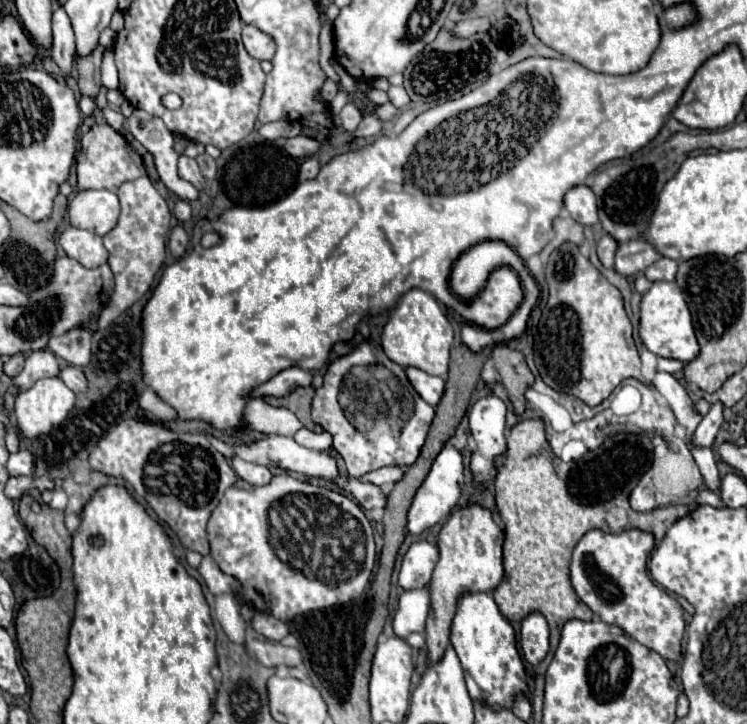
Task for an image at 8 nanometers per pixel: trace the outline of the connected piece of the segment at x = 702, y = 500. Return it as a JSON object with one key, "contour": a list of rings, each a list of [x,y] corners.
{"contour":[[[700,488],[698,490],[698,496],[696,496],[696,502],[698,504],[708,504],[708,506],[714,506],[714,508],[722,508],[724,504],[722,502],[718,502],[720,498],[716,498],[716,494],[712,494],[710,490],[706,490],[706,488]]]}

